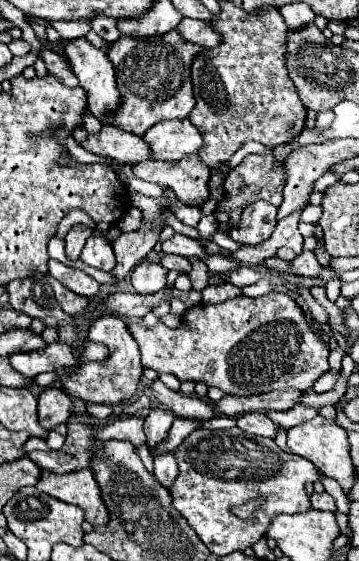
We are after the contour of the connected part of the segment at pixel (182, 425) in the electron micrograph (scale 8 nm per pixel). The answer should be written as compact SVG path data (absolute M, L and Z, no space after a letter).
M175 419L175 423L173 423L173 429L169 431L169 437L165 439L165 443L161 443L159 445L159 449L157 449L157 455L161 455L161 453L167 453L167 451L173 451L173 449L177 449L177 445L193 431L193 429L197 429L199 427L199 423L197 421L187 421L187 419Z

